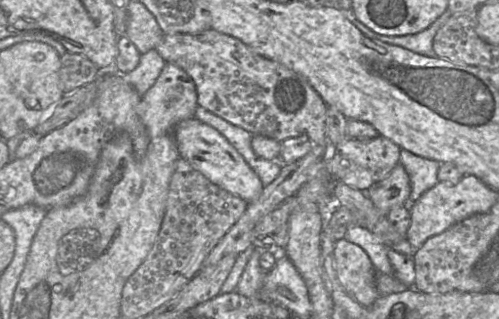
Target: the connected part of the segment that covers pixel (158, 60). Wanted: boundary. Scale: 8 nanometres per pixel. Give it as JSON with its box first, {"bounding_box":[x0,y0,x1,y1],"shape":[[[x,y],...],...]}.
{"bounding_box":[123,49,165,97],"shape":[[[153,49],[141,54],[137,67],[131,72],[123,74],[123,78],[143,97],[155,84],[165,65],[165,60],[157,50]]]}

